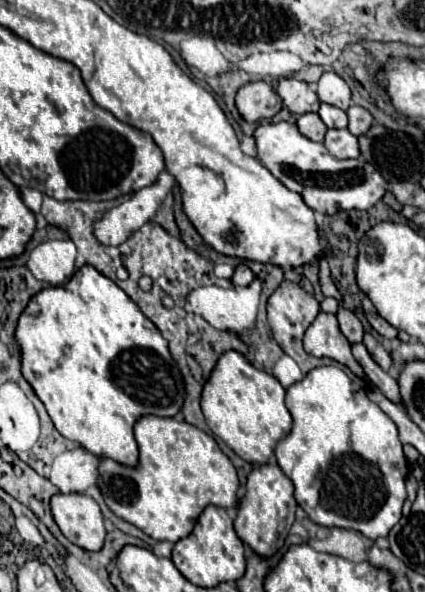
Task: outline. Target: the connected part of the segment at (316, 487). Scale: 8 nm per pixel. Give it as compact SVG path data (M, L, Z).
M320 366L310 370L304 380L286 390L286 406L294 418L292 432L278 442L276 460L282 472L294 484L294 498L312 522L326 528L358 530L366 538L386 538L402 518L402 504L406 500L404 480L408 476L408 462L398 440L396 424L368 400L368 392L356 386L340 368Z

